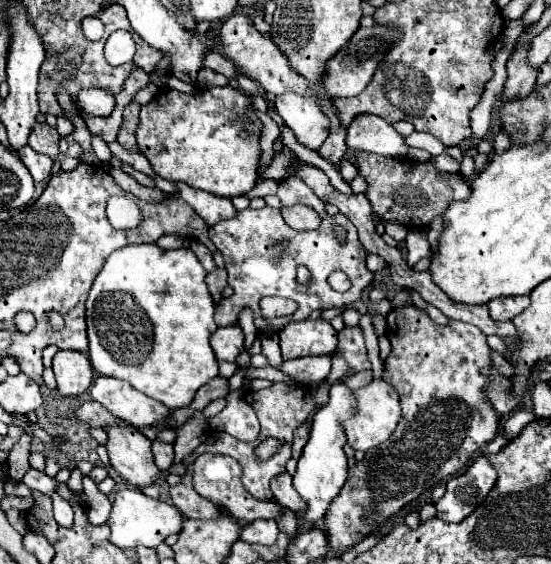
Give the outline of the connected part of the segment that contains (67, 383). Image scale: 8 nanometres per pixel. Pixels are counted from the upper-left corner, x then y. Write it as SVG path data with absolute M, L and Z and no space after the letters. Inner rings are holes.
M58 351L52 361L52 369L60 395L80 395L94 381L94 369L86 353Z

